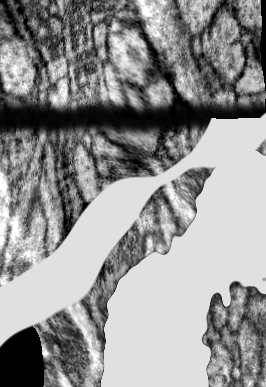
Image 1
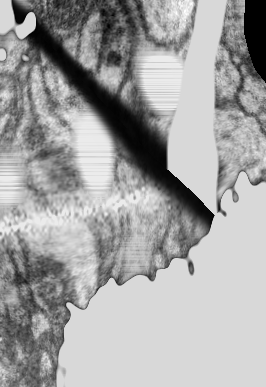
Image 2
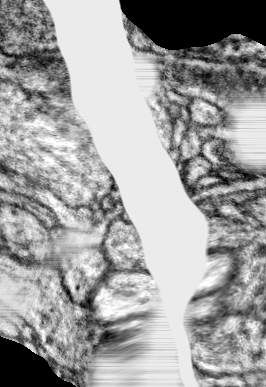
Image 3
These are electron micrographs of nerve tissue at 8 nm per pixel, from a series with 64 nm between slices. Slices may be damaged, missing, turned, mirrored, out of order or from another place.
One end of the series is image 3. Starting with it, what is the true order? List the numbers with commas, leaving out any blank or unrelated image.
3, 2, 1

